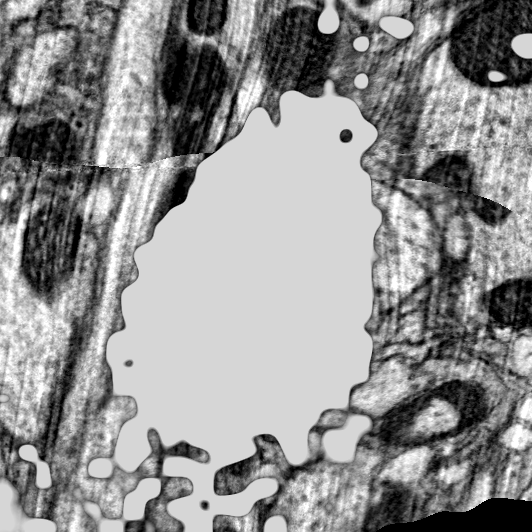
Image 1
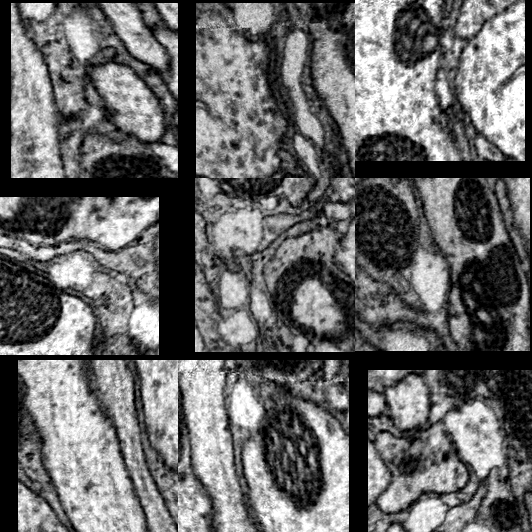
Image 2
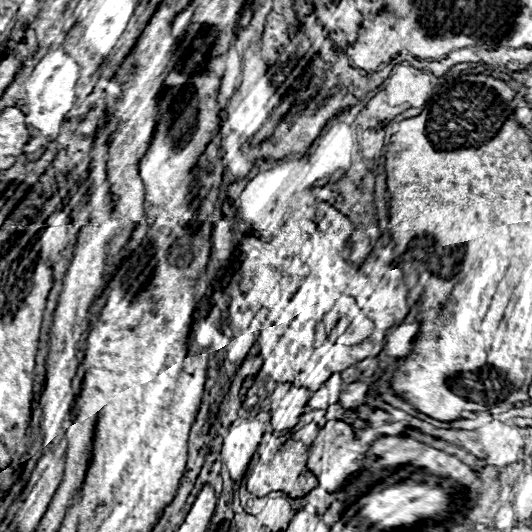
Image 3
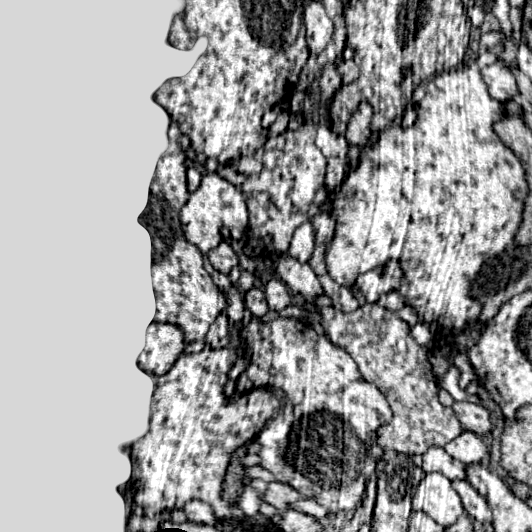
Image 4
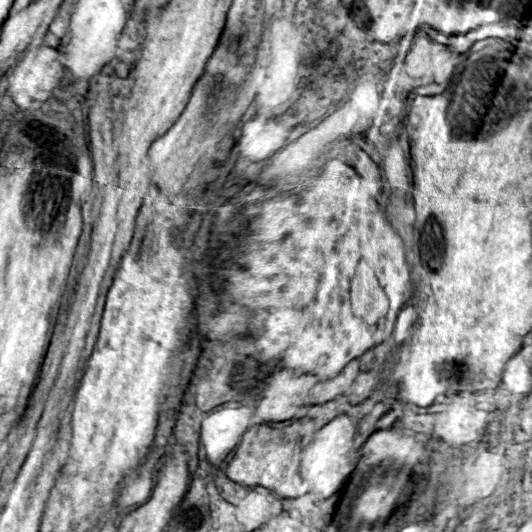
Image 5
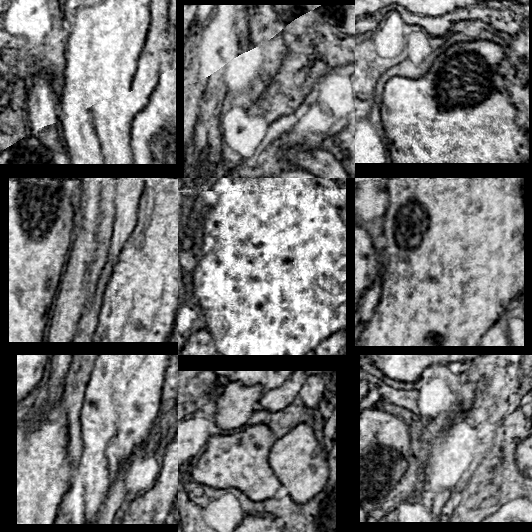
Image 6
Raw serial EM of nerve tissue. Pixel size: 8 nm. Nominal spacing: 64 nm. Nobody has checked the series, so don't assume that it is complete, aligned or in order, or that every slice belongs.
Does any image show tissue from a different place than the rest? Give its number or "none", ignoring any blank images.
4

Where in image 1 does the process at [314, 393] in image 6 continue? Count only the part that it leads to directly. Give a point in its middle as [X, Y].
[413, 324]

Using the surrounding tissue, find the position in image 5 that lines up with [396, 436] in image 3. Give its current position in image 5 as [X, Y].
[389, 428]

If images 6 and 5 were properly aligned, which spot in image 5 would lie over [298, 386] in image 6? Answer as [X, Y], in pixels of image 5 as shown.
[343, 380]

